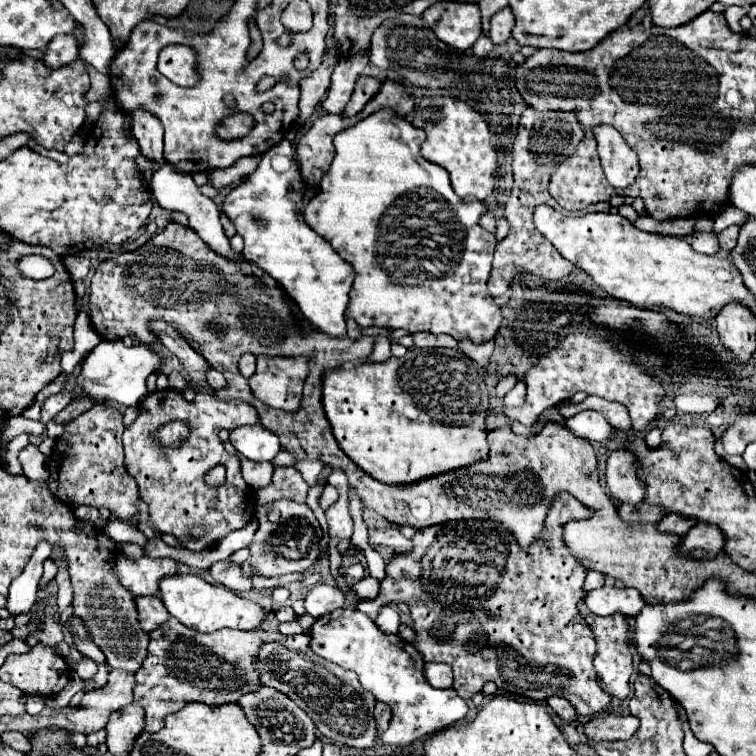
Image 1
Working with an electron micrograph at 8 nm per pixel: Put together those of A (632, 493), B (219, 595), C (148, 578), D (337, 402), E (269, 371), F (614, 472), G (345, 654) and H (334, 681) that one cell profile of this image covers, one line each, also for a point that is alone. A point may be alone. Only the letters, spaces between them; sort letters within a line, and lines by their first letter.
A F
B
C
D
E
G
H

